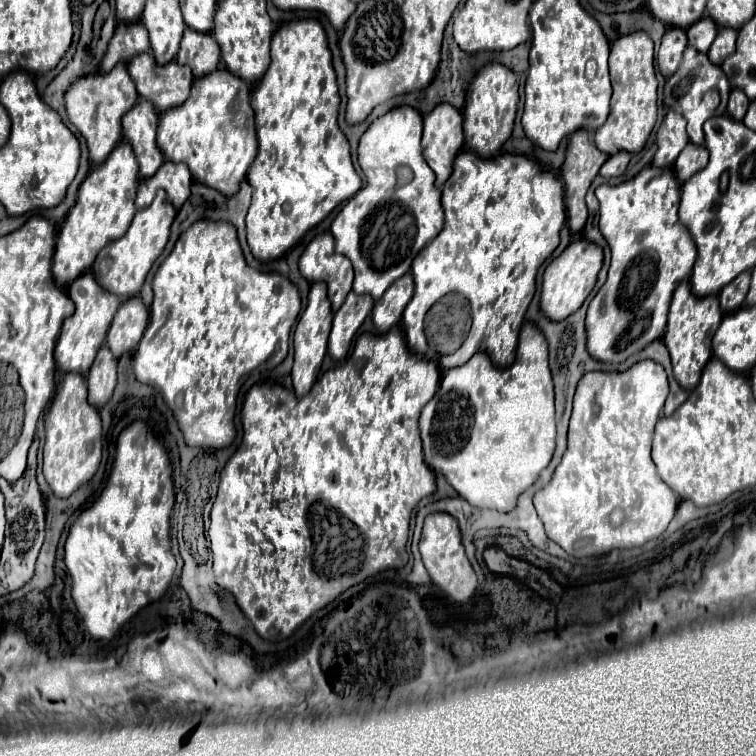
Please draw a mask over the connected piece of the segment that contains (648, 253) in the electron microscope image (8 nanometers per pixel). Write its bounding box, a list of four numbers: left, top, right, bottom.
[587,166,697,364]

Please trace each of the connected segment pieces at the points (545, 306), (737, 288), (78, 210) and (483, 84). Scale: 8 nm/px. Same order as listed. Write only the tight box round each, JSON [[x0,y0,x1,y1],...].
[[541,238,603,320],[719,270,751,312],[53,142,139,286],[463,62,519,158]]

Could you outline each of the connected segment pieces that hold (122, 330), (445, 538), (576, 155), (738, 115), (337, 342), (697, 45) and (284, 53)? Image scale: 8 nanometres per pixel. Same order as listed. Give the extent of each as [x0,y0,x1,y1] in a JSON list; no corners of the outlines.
[[105,296,149,358],[419,512,477,602],[561,128,609,232],[727,90,749,120],[329,292,373,360],[687,16,717,52],[245,18,361,260]]

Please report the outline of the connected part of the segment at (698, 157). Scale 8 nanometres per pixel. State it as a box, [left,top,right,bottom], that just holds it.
[675,142,709,182]

